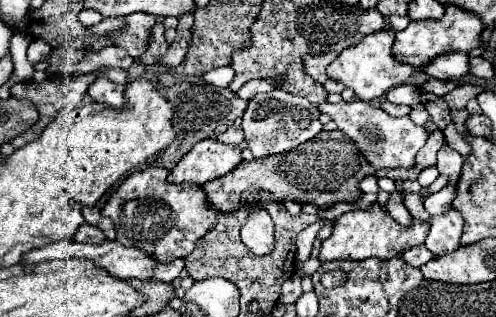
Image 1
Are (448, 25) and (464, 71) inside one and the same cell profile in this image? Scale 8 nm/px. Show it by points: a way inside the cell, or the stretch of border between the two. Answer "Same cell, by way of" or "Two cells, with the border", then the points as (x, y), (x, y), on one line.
Two cells, with the border (420, 72), (423, 68), (427, 68), (429, 64), (432, 64), (432, 61), (435, 61), (439, 56), (457, 52), (466, 52), (468, 54)

